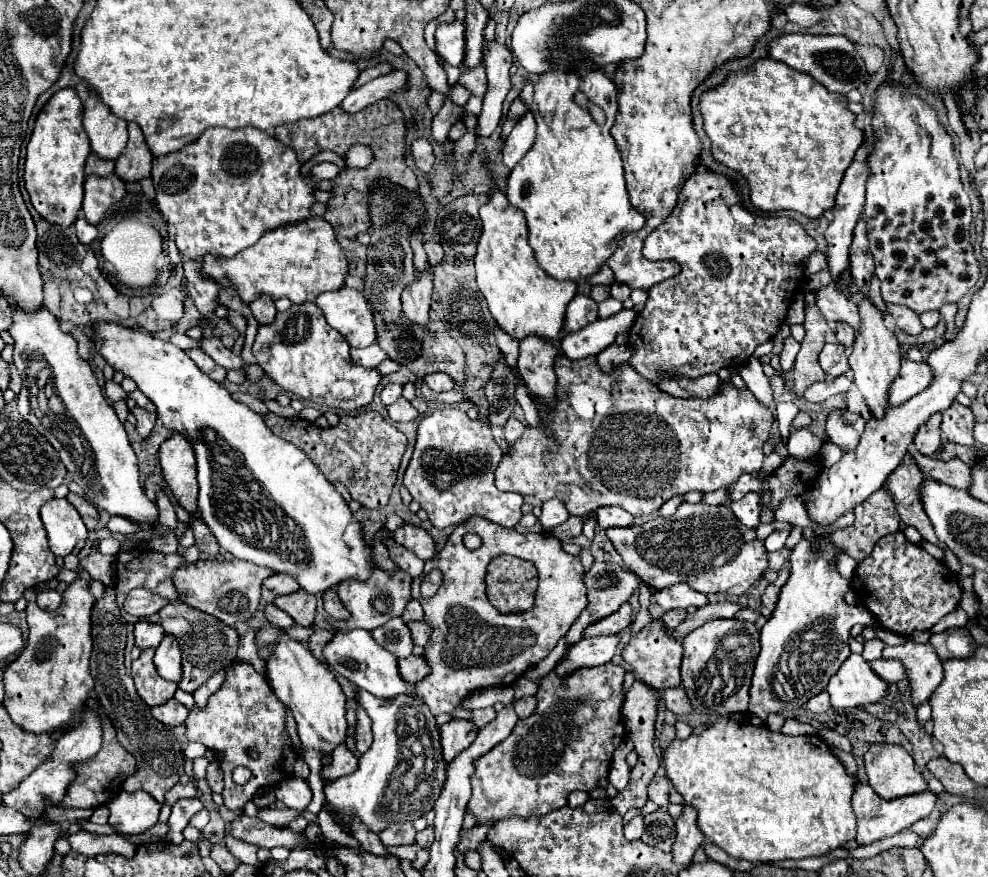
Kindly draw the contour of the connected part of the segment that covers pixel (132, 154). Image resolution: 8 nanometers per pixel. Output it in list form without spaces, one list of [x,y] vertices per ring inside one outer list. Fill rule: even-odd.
[[[130,122],[128,134],[130,134],[128,144],[126,144],[124,152],[116,158],[116,170],[114,172],[126,182],[136,182],[136,180],[142,180],[150,174],[154,156],[152,156],[150,148],[146,146],[144,134],[138,128],[138,124]]]

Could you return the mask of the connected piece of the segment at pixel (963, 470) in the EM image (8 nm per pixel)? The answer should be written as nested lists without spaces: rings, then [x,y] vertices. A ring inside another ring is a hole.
[[[910,450],[910,454],[914,456],[916,464],[930,474],[930,478],[944,482],[944,484],[950,484],[952,488],[958,488],[958,490],[966,490],[966,492],[970,490],[970,468],[964,462],[950,460],[944,464],[940,460],[922,456],[916,450]]]

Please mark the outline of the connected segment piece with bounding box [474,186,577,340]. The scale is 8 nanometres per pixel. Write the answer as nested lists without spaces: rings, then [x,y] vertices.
[[[492,186],[490,200],[480,208],[480,218],[484,222],[484,230],[474,256],[476,280],[496,324],[518,340],[530,334],[548,340],[558,338],[566,306],[577,293],[577,283],[558,282],[538,268],[534,252],[528,246],[526,220],[522,212],[518,212],[518,208],[506,200],[498,186]]]

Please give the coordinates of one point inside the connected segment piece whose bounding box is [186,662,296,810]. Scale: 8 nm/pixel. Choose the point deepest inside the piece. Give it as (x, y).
(243, 715)

